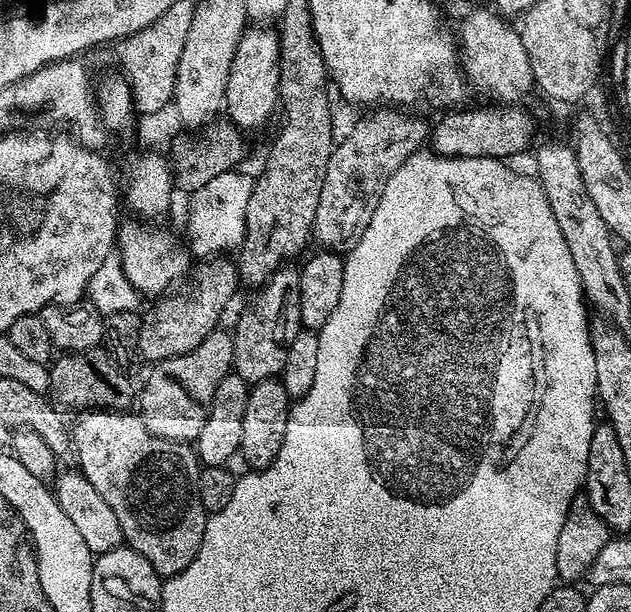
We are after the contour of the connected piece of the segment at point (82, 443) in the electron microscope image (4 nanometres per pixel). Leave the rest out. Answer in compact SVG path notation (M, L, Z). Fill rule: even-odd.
M88 410L79 416L70 432L79 471L117 515L125 543L131 548L135 544L168 544L168 528L160 528L160 520L168 524L168 516L172 516L172 524L176 524L180 500L184 504L201 500L198 478L202 466L195 449L150 434L134 412Z

